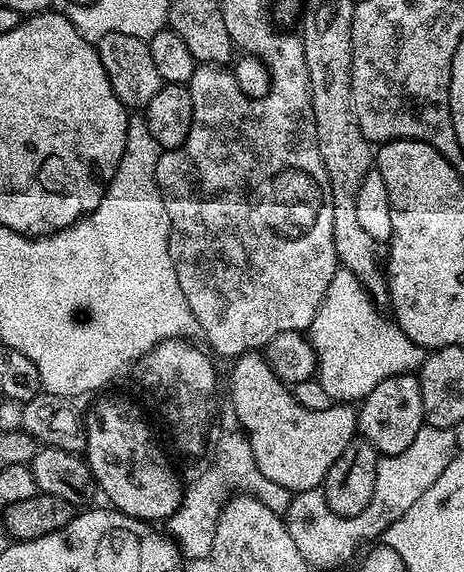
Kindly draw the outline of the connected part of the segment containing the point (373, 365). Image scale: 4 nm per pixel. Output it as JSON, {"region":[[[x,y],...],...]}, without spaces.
{"region":[[[338,268],[336,275],[332,275],[332,283],[328,283],[328,291],[324,295],[324,303],[316,311],[316,319],[312,319],[308,336],[310,346],[318,357],[316,379],[322,384],[322,389],[335,402],[358,403],[368,396],[384,379],[395,377],[401,373],[414,373],[420,361],[420,349],[404,335],[404,331],[397,324],[385,321],[381,317],[379,306],[370,300],[365,287],[352,275],[352,271]]]}

